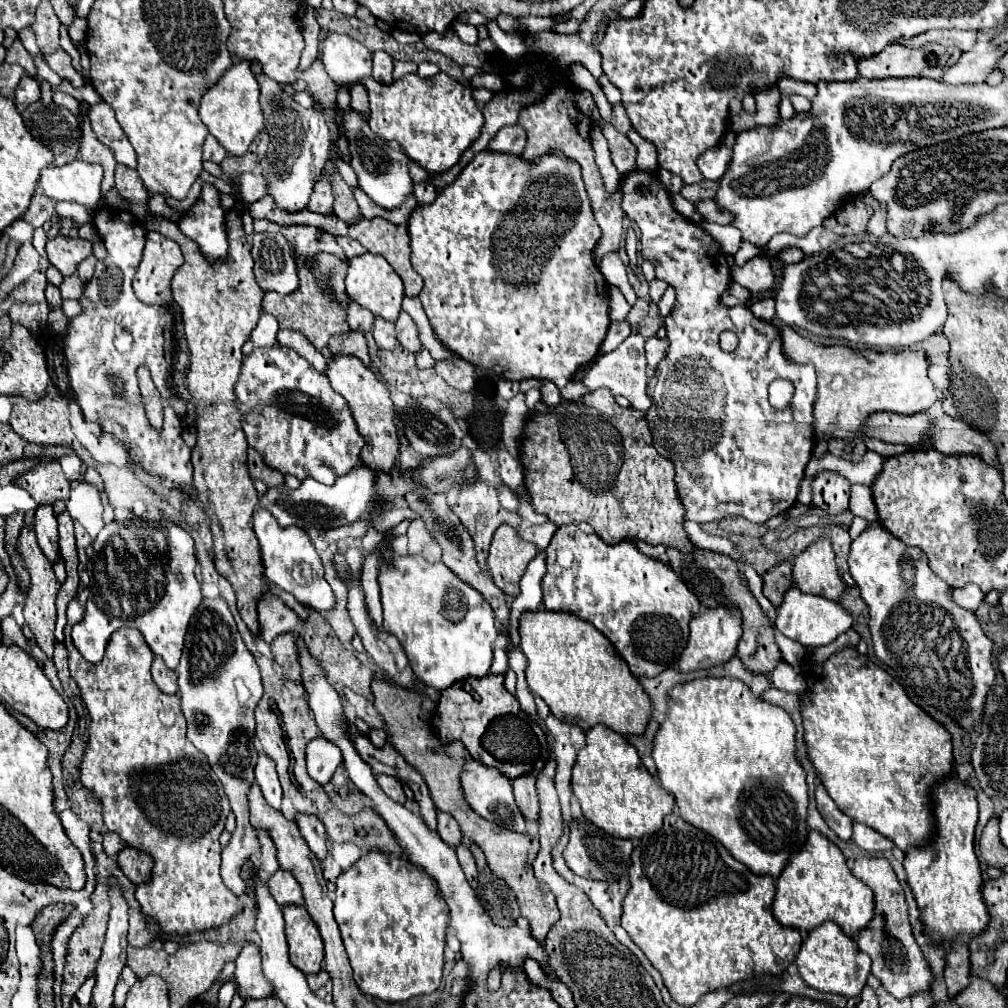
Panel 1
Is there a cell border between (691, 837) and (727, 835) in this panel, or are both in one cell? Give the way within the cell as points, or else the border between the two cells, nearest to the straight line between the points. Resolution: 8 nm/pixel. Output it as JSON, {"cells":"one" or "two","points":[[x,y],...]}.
{"cells":"two","points":[[684,819],[685,822],[690,822],[699,830],[704,830],[707,834],[713,835],[713,838],[721,842],[732,854]]}

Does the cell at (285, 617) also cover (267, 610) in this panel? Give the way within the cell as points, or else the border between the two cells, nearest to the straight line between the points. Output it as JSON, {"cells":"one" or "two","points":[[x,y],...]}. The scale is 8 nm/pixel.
{"cells":"one","points":[[288,615]]}

